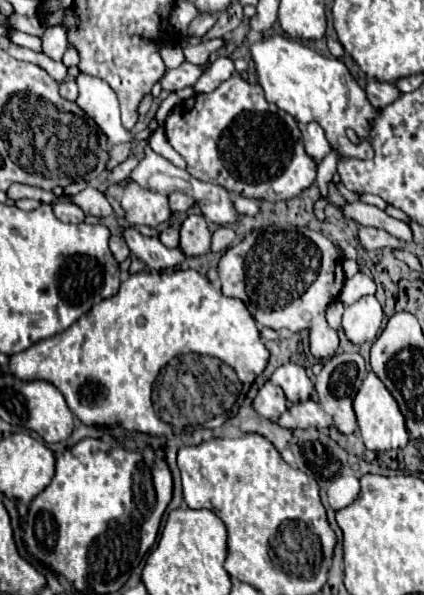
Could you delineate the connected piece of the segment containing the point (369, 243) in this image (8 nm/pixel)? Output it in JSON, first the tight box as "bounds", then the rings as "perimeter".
{"bounds":[360,226,406,250],"perimeter":[[[360,226],[360,242],[366,250],[378,250],[378,248],[392,248],[392,250],[402,250],[406,248],[406,242],[400,238],[394,238],[392,234],[386,234],[386,230],[376,230],[376,228],[364,228]]]}

